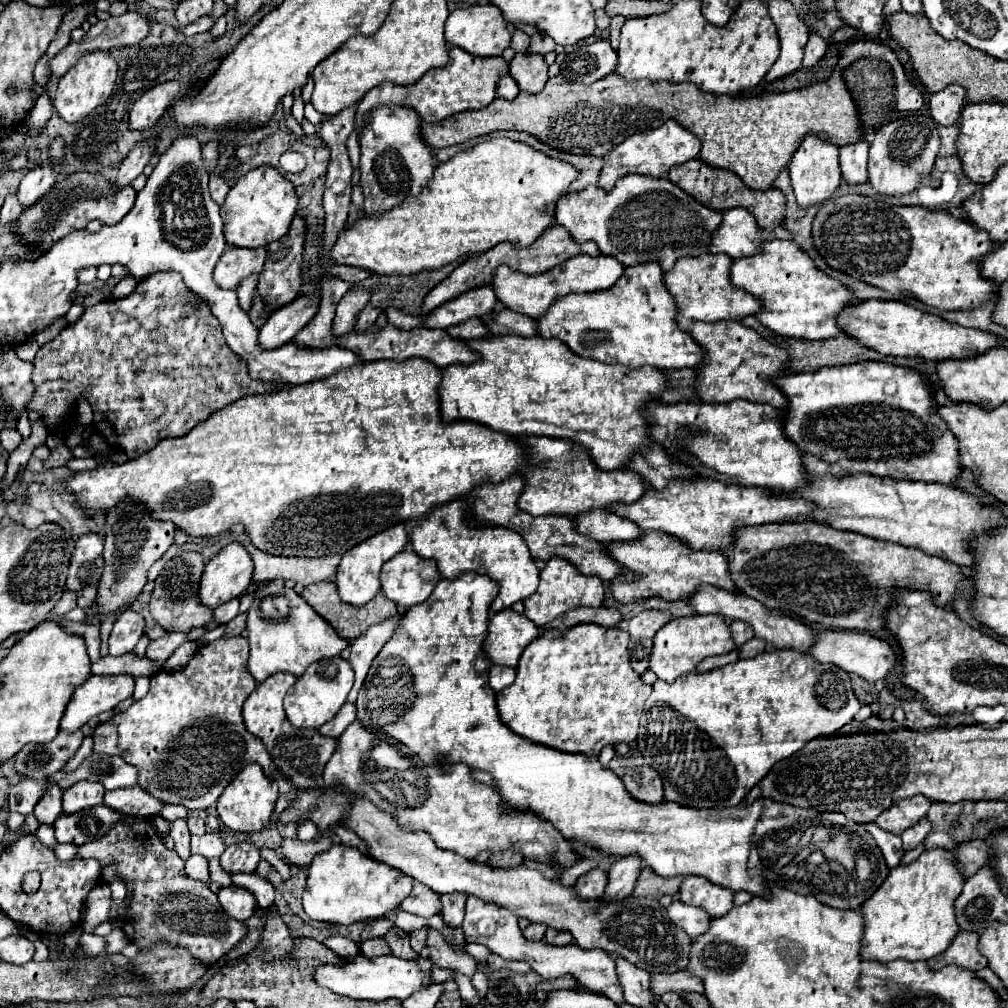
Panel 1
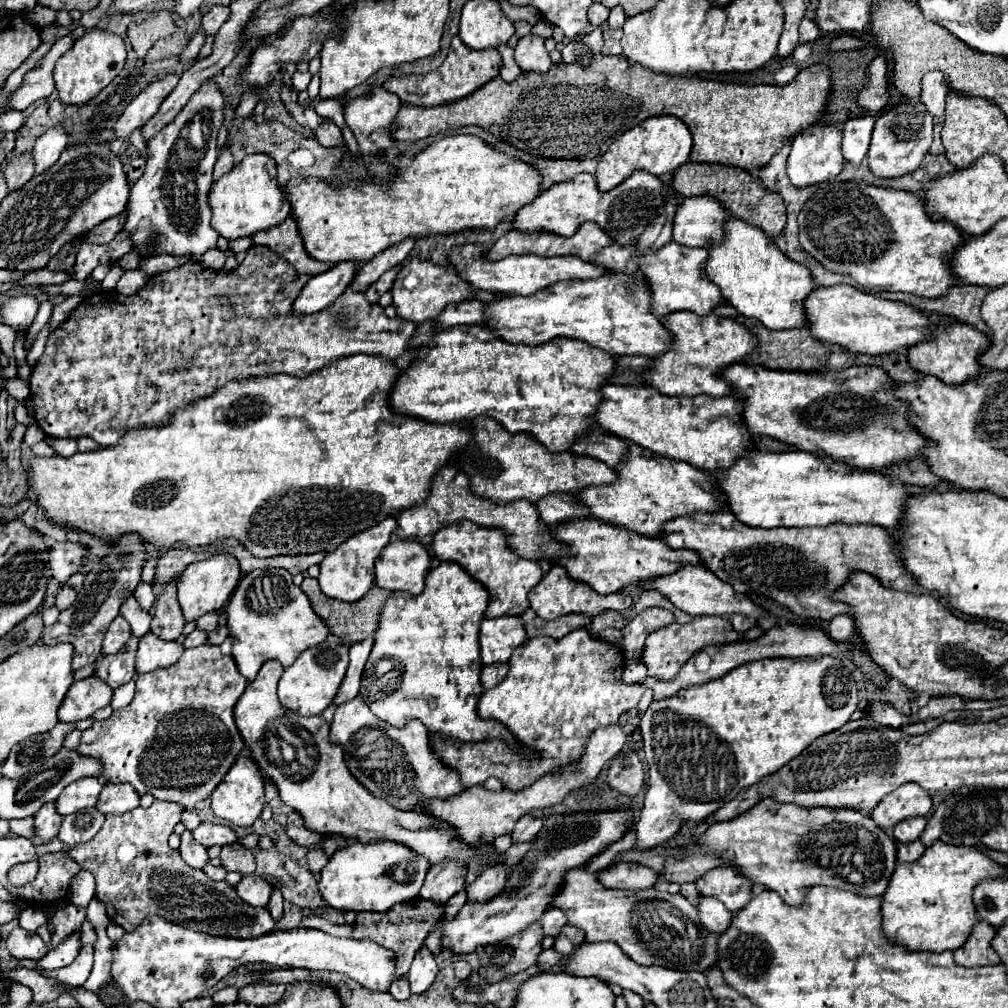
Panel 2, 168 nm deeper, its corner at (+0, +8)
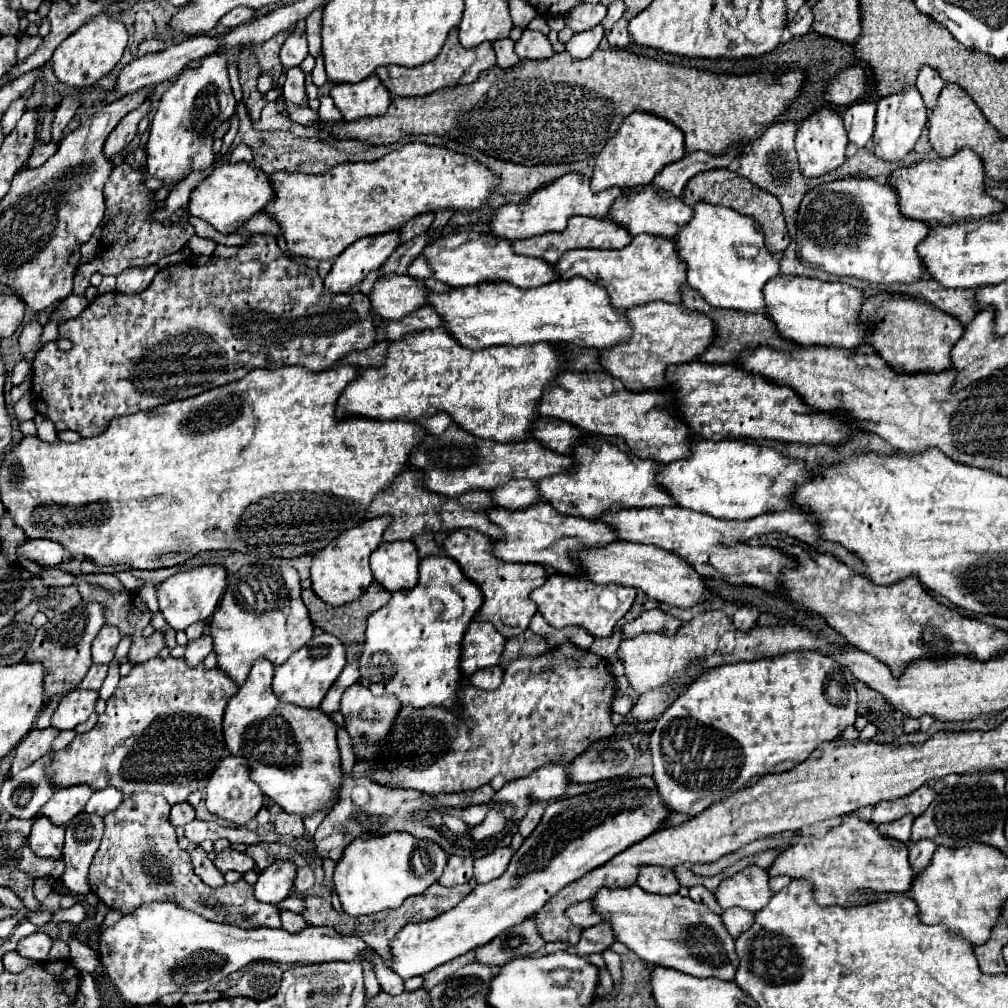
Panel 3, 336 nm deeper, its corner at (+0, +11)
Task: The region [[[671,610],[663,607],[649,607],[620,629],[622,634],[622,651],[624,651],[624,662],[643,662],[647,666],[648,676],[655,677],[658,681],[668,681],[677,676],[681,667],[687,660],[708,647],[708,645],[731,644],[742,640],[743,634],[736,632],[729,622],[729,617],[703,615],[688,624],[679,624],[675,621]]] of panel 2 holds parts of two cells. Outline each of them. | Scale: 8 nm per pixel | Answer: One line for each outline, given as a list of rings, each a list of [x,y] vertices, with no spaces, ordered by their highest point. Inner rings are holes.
[[[649,607],[632,617],[620,629],[624,662],[640,662],[648,634],[676,622],[673,615],[671,610],[663,607]]]
[[[703,615],[701,618],[696,618],[688,624],[679,624],[672,622],[657,631],[648,634],[643,649],[641,662],[647,666],[648,676],[655,677],[658,681],[668,681],[677,676],[681,667],[684,667],[687,660],[690,660],[694,655],[708,647],[708,645],[723,645],[731,644],[742,640],[743,634],[736,632],[729,622],[729,617]]]

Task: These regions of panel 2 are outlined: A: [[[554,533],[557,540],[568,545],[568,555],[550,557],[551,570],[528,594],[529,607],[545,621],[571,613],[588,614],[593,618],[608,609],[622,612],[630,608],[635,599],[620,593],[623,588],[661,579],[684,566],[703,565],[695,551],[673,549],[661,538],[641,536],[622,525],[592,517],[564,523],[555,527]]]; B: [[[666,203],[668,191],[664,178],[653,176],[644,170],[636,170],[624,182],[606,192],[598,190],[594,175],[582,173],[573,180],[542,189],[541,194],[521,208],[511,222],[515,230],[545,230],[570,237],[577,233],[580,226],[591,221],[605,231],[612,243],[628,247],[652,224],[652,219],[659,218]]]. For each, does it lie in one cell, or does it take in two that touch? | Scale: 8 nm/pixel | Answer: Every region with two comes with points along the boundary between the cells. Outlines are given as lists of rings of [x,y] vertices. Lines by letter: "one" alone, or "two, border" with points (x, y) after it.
A: two, border (551, 563), (560, 563), (572, 577), (590, 585), (601, 594), (619, 593)
B: one

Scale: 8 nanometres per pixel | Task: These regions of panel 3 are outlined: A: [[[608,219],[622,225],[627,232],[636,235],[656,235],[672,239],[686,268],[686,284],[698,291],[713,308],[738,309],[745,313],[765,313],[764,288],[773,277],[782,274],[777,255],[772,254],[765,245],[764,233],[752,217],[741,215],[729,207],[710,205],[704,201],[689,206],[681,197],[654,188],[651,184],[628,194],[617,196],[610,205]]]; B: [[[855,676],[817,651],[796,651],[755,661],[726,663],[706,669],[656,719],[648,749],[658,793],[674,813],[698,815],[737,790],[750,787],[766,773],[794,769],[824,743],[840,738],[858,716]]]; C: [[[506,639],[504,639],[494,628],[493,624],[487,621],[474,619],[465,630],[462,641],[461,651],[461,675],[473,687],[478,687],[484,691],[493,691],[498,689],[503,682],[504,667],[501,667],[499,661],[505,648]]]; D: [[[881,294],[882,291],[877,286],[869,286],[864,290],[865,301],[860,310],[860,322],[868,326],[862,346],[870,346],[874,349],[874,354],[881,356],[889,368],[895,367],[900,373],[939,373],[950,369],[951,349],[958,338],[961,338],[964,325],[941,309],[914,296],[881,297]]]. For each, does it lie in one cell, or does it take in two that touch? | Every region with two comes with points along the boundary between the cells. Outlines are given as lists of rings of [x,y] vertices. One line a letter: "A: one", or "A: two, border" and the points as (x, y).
A: two, border (691, 206), (692, 210), (688, 221), (672, 238)
B: one
C: two, border (497, 665), (479, 668), (465, 679)
D: one

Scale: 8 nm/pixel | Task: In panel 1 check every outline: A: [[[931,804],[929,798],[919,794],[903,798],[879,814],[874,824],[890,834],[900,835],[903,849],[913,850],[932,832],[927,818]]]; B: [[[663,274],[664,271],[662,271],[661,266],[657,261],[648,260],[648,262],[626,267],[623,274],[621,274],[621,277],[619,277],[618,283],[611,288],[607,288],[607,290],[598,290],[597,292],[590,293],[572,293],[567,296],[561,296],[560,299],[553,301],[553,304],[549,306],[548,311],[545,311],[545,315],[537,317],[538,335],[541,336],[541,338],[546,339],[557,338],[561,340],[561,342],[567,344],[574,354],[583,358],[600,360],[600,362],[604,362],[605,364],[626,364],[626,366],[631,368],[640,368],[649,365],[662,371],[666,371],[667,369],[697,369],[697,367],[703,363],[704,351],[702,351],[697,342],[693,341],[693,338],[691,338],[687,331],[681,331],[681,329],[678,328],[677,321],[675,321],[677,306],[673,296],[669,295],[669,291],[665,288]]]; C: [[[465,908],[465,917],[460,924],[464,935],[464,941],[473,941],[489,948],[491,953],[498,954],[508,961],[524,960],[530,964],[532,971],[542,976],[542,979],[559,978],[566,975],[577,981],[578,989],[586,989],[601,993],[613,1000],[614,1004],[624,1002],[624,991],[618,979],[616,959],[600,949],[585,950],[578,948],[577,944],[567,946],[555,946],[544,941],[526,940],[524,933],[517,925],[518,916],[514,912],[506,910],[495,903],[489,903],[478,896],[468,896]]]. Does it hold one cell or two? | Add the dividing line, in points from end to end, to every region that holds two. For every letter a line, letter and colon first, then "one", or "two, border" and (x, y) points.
A: two, border (926, 817), (921, 818), (899, 834)
B: one
C: one

